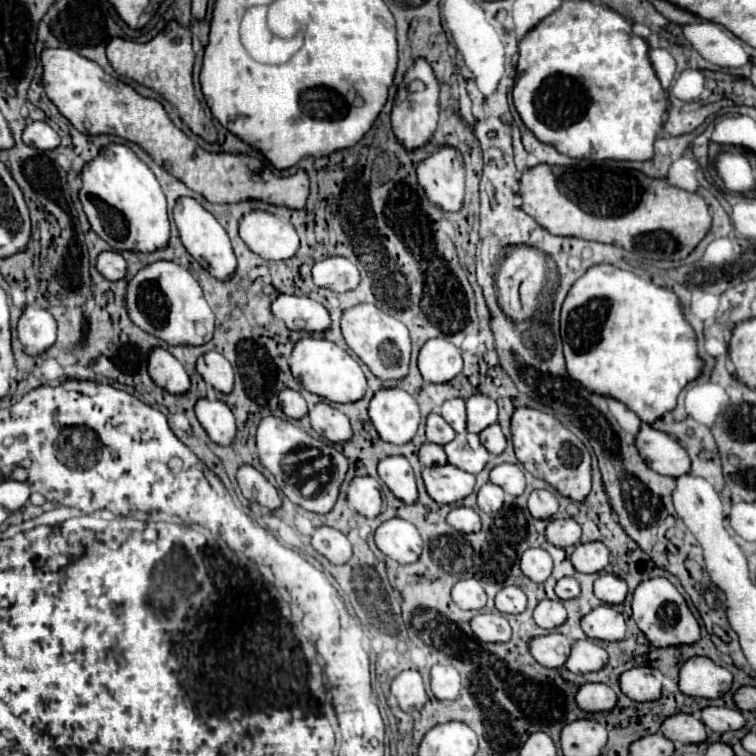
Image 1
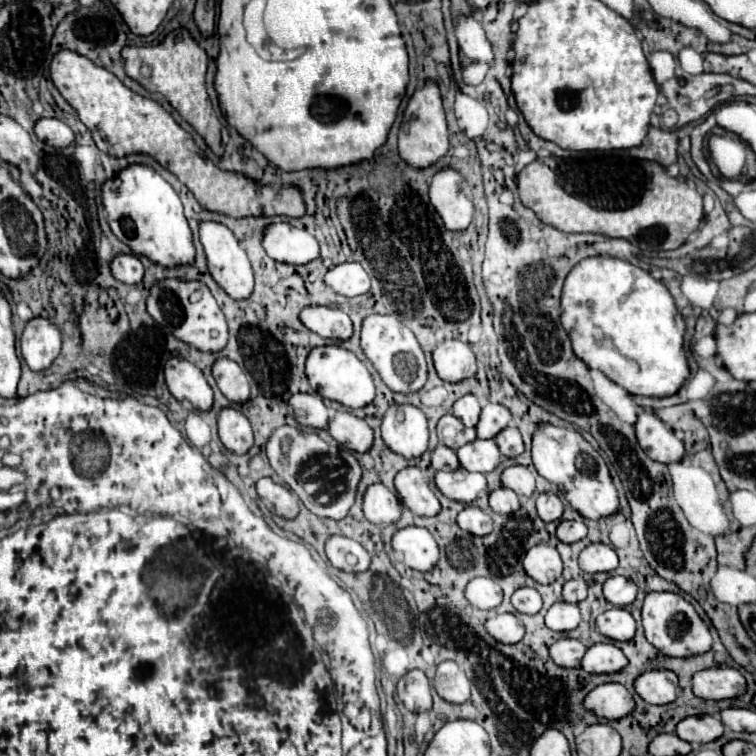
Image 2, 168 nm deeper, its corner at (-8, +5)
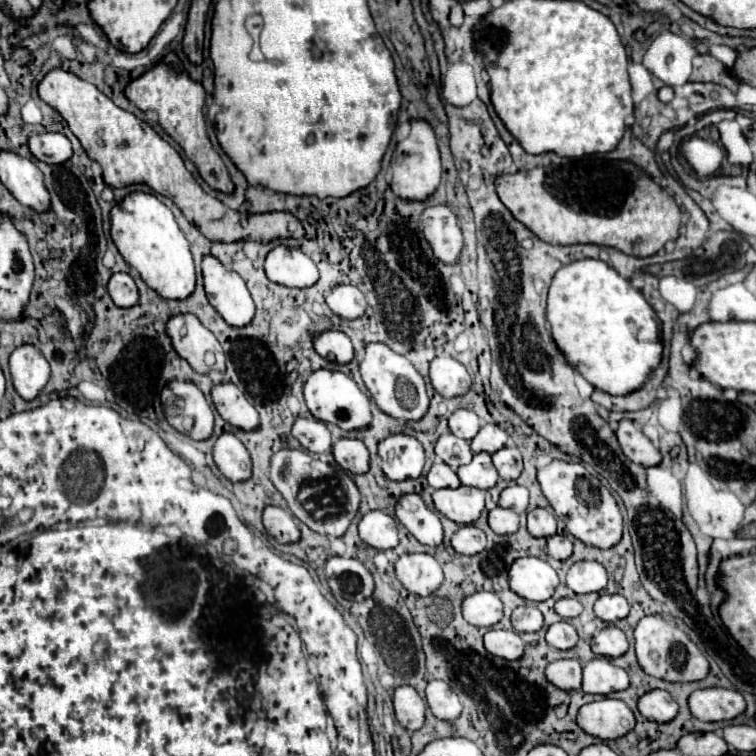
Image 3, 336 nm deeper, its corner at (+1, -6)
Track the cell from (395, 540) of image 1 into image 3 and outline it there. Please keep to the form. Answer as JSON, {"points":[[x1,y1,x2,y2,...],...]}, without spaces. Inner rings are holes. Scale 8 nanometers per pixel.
{"points":[[423,552,401,554,395,562,395,576,411,594,417,596,429,596,443,580,439,562,431,554]]}

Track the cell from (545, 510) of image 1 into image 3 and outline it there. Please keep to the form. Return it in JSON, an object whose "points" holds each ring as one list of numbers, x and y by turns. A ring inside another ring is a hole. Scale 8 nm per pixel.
{"points":[[535,508,527,514,527,530,535,538,549,538,557,532,557,520,547,508]]}

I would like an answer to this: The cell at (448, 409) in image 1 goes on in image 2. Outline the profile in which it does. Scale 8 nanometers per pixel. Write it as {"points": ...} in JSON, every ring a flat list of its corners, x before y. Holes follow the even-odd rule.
{"points":[[464,395,460,397,454,407,452,407,452,413,466,425,466,427,476,427,478,423,478,417,480,417,480,401,474,397,474,395]]}

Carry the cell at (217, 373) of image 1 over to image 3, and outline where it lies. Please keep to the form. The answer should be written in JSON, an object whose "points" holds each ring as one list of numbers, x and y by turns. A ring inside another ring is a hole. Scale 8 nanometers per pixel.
{"points":[[229,382,215,384,211,390,211,398,213,398,217,412,229,424,243,428,243,430,257,428,259,424,257,410,247,402,245,394,235,384,229,384]]}

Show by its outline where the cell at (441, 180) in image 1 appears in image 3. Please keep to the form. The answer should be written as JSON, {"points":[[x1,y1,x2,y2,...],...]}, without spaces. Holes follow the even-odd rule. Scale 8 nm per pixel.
{"points":[[435,204,423,210,421,226,435,256,443,262,455,262,463,248,463,234,457,216,447,204]]}

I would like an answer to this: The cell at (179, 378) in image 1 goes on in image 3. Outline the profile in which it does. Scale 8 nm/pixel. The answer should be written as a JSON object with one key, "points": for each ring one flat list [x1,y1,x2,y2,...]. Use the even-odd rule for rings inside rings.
{"points":[[171,380,161,390,161,406,167,422,193,440,205,440,213,432,213,412,203,392,185,380]]}

